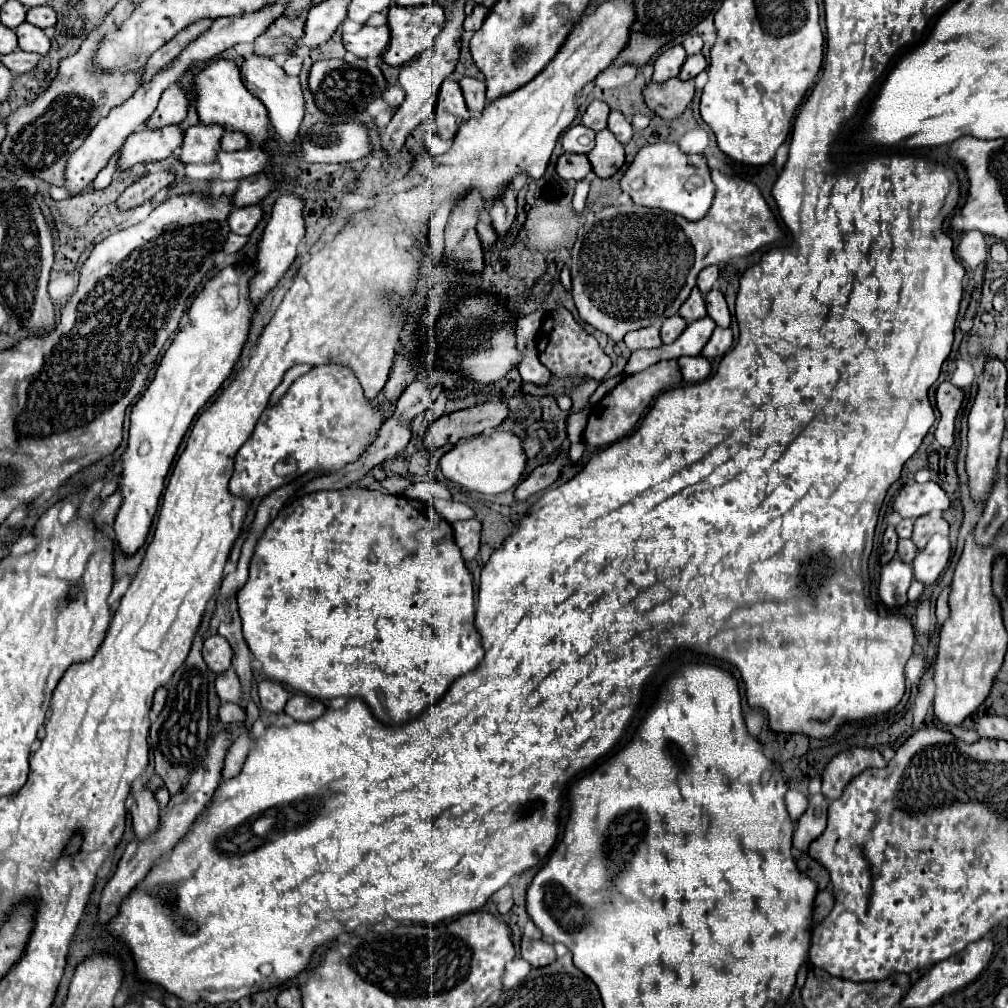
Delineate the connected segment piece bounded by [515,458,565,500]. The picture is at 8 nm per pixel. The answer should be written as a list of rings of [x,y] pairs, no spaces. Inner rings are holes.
[[[557,458],[555,462],[537,466],[537,468],[517,486],[517,490],[515,490],[515,500],[527,500],[529,496],[537,494],[537,490],[549,488],[549,486],[557,480],[557,476],[559,476],[559,472],[561,472],[563,466],[565,466],[565,460],[563,460],[563,458]]]

